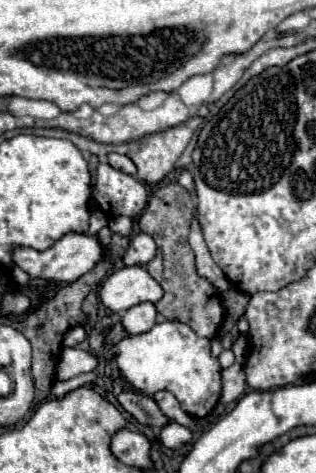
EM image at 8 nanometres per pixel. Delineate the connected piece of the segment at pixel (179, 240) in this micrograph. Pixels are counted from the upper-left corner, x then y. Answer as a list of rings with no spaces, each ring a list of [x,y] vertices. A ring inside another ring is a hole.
[[[171,182],[167,186],[157,188],[151,194],[149,206],[139,216],[137,222],[139,222],[141,232],[149,234],[157,244],[157,254],[147,264],[147,272],[163,288],[163,298],[155,304],[157,312],[163,314],[167,320],[177,320],[177,322],[187,324],[189,328],[195,330],[197,336],[211,340],[221,326],[223,306],[221,306],[217,290],[207,280],[203,278],[199,280],[195,272],[195,256],[187,242],[193,212],[195,212],[193,196],[179,182]]]

